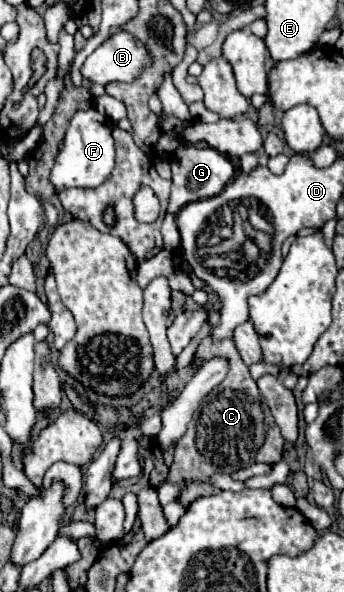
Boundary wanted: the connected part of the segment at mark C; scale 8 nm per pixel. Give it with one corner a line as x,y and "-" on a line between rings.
206,336
200,340
194,356
202,360
226,358
228,374
220,382
220,386
216,386
202,400
190,426
192,434
186,434
176,444
174,464
168,472
168,482
180,486
180,496
176,500
182,506
192,504
200,496
212,496
220,492
210,482
212,474
232,474
256,462
278,462
284,448
280,428
276,426
268,404
264,404
264,398
260,396
260,390
252,380
248,366
240,360
232,340
214,340
212,336

